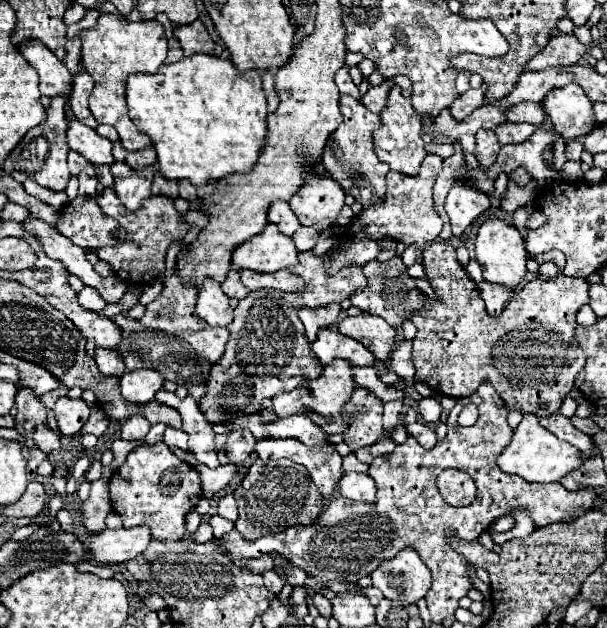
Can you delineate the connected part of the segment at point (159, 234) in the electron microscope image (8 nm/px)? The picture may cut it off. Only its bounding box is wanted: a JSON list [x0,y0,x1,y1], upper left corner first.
[97,189,193,285]

